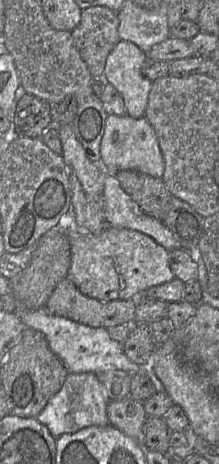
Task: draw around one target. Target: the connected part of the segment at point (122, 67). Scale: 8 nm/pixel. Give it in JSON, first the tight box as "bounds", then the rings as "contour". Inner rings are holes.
{"bounds":[103,40,152,119],"contour":[[[120,40],[106,60],[103,80],[122,96],[127,115],[138,119],[145,115],[152,81],[142,74],[146,53],[135,44]]]}

